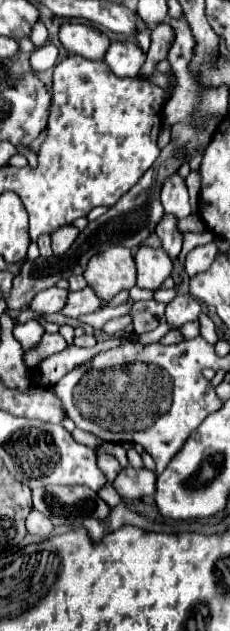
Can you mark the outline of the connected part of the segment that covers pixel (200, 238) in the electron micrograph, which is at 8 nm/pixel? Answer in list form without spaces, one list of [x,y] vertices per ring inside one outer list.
[[[203,231],[203,233],[185,233],[185,238],[183,238],[183,246],[177,260],[184,262],[185,257],[193,247],[197,245],[203,245],[207,241],[213,241],[213,233],[211,231]]]

